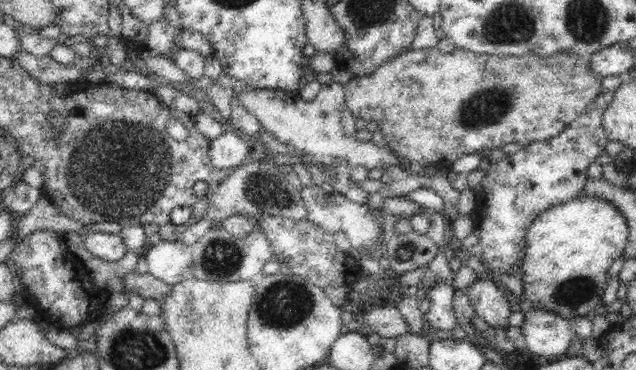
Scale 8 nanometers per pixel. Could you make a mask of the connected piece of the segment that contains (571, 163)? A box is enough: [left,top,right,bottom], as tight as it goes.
[476,90,614,274]

